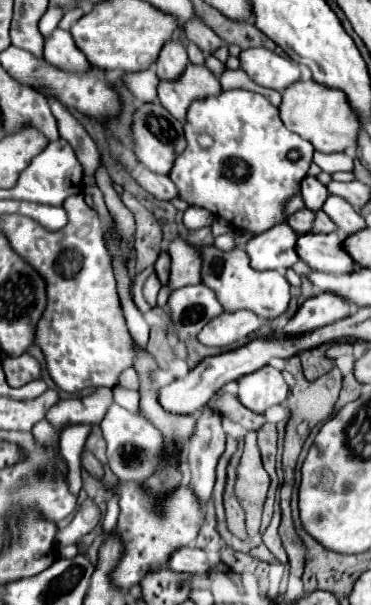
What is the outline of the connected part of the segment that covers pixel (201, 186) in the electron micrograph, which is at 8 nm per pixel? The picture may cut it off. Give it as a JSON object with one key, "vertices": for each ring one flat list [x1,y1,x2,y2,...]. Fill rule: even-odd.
{"vertices":[[227,90,219,96,197,100,191,104,187,114,185,138,187,148,177,156,169,174,179,188,181,200,185,200,189,206,201,206,211,214,227,220,235,230,251,232,255,236,287,222,285,204,291,196,299,194,301,180,307,176,309,164,313,160,313,146,283,126,279,110,271,102,267,102,261,94,247,90],[291,150,301,154,299,160,289,160,287,154]]}

